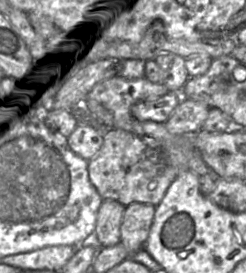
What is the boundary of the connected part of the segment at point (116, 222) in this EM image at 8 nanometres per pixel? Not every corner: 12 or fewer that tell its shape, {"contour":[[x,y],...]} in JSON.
{"contour":[[102,200],[94,230],[102,248],[120,242],[125,208]]}

